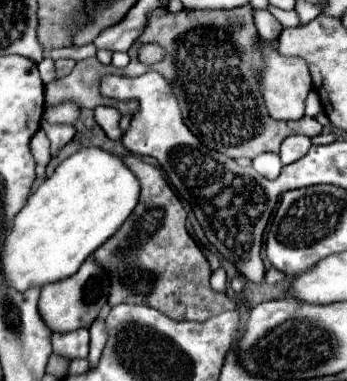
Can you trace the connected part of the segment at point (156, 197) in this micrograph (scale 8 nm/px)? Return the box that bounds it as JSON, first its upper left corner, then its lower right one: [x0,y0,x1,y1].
[92,155,236,321]

